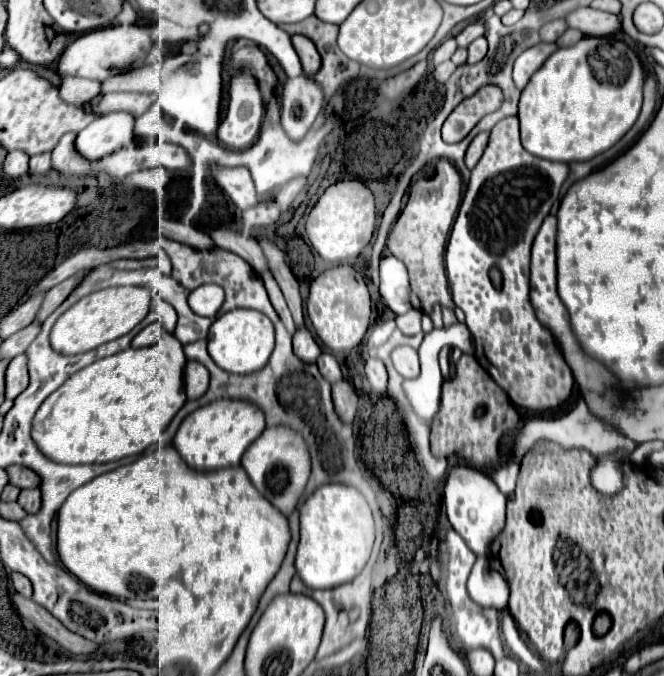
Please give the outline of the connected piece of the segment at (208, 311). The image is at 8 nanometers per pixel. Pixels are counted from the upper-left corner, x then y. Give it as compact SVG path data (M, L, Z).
M202 284L200 288L192 290L188 296L192 312L200 316L216 316L222 302L224 302L224 290L216 284Z

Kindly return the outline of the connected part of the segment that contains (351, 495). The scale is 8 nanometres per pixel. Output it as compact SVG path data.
M324 484L300 506L296 572L308 588L336 588L360 574L374 542L374 520L364 496L344 484Z

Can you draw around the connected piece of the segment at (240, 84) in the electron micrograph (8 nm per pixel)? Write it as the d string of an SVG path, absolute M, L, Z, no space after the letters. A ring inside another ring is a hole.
M246 72L232 78L230 104L218 128L218 140L228 150L244 150L256 142L264 118L264 104L256 80Z

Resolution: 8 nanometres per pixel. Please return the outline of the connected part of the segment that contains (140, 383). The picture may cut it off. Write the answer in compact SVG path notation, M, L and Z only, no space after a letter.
M168 334L168 342L162 340L148 348L128 348L114 356L96 360L94 364L82 368L72 378L68 378L56 392L52 392L38 408L32 420L32 440L38 450L60 464L100 464L122 460L126 456L136 456L148 446L162 442L162 434L174 414L184 406L184 372L186 356L182 344Z

